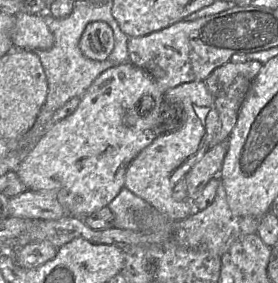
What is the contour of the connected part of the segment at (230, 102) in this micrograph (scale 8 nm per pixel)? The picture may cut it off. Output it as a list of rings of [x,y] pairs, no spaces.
[[[259,61],[228,62],[215,69],[205,80],[219,114],[218,130],[210,148],[228,140],[251,83],[262,68]]]

